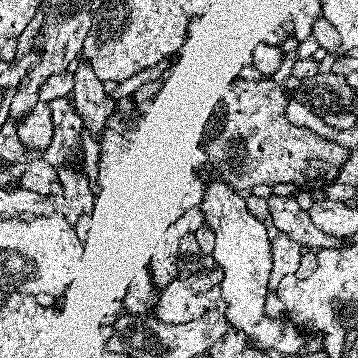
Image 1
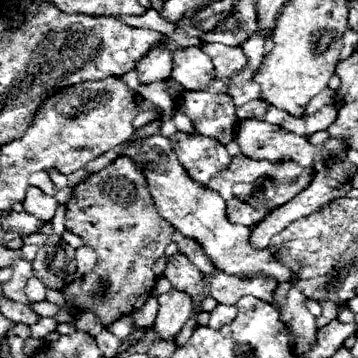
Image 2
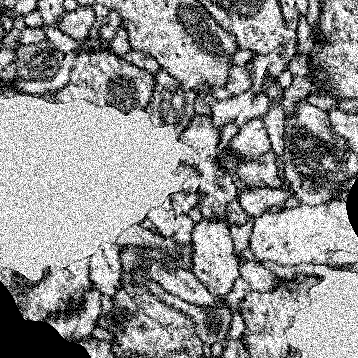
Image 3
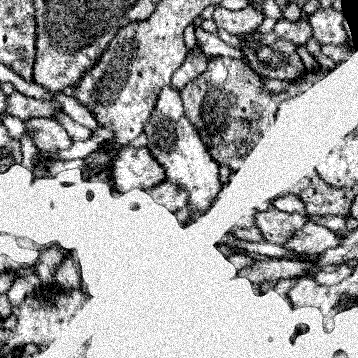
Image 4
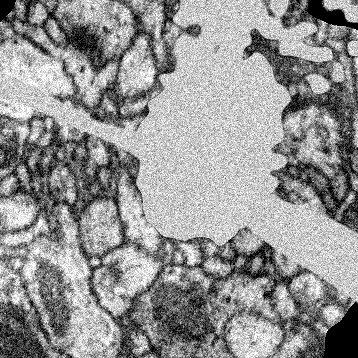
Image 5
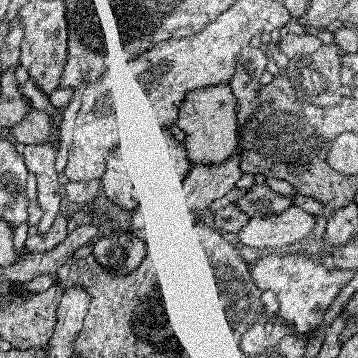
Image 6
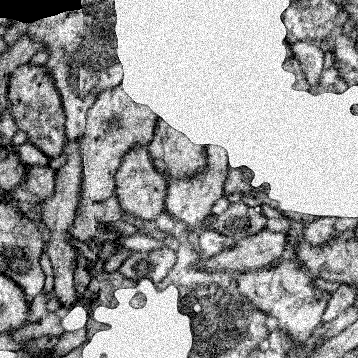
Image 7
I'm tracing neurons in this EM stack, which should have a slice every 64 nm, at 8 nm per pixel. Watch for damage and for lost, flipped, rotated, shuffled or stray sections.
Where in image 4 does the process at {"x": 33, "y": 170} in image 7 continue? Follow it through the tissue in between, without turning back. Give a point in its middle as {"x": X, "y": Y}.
{"x": 52, "y": 139}

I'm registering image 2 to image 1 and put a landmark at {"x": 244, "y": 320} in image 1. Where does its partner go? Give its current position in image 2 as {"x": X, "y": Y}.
{"x": 297, "y": 274}

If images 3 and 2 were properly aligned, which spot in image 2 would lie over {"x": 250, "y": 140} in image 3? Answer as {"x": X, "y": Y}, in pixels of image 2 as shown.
{"x": 191, "y": 64}

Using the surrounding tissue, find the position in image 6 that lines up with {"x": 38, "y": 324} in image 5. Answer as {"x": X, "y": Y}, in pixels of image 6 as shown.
{"x": 144, "y": 49}

